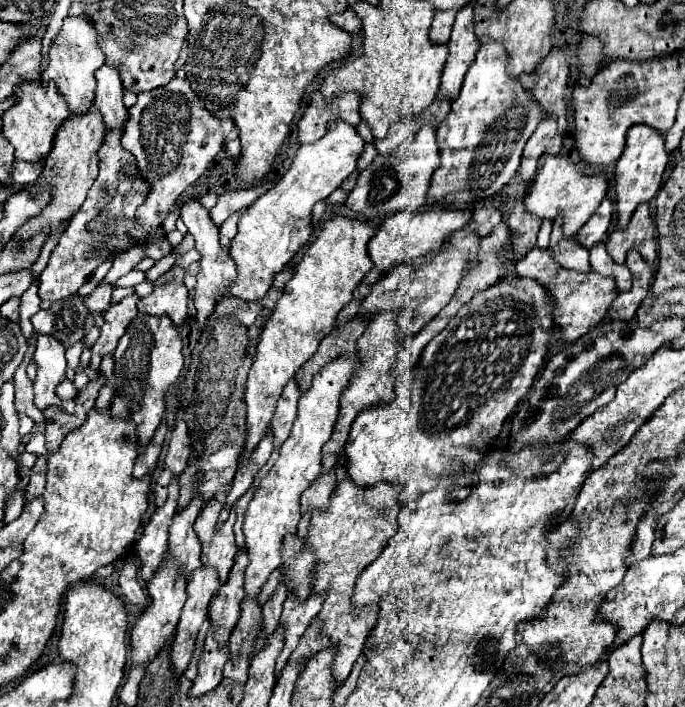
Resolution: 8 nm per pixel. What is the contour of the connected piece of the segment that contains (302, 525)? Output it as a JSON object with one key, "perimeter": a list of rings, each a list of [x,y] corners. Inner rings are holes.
{"perimeter":[[[329,472],[327,478],[325,474],[321,474],[301,496],[301,520],[297,524],[297,536],[305,538],[307,536],[307,526],[309,526],[309,518],[313,510],[323,512],[323,508],[327,508],[327,500],[331,496],[331,492],[335,490],[335,472]]]}

